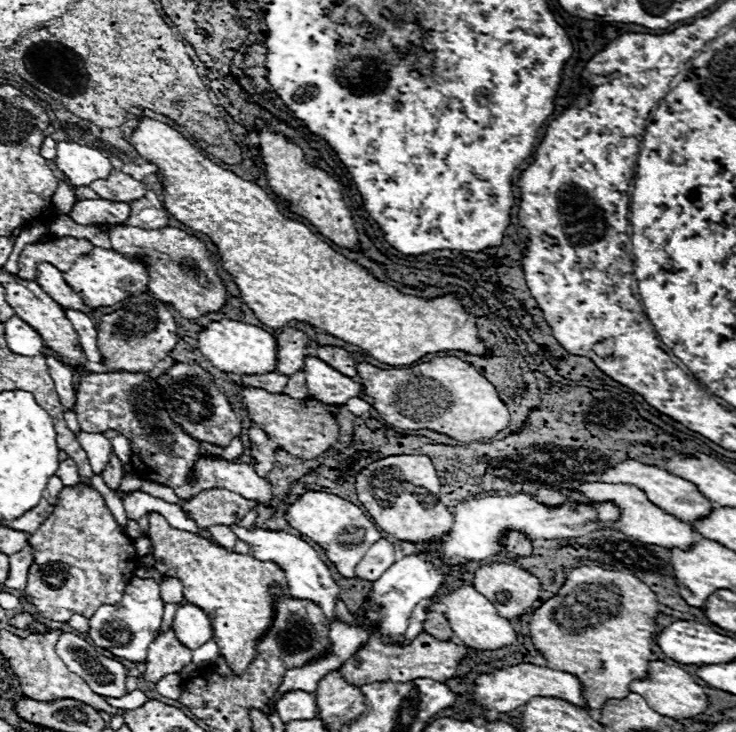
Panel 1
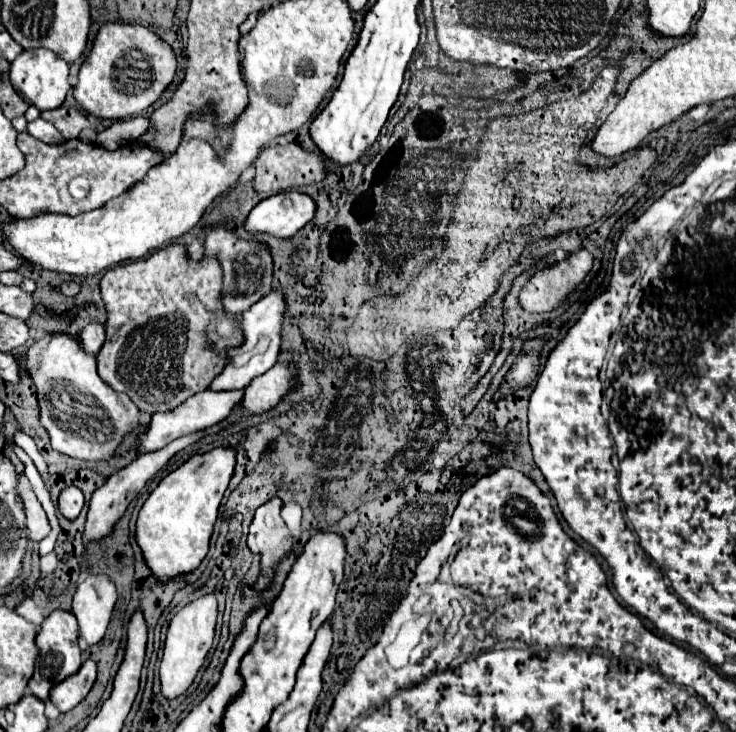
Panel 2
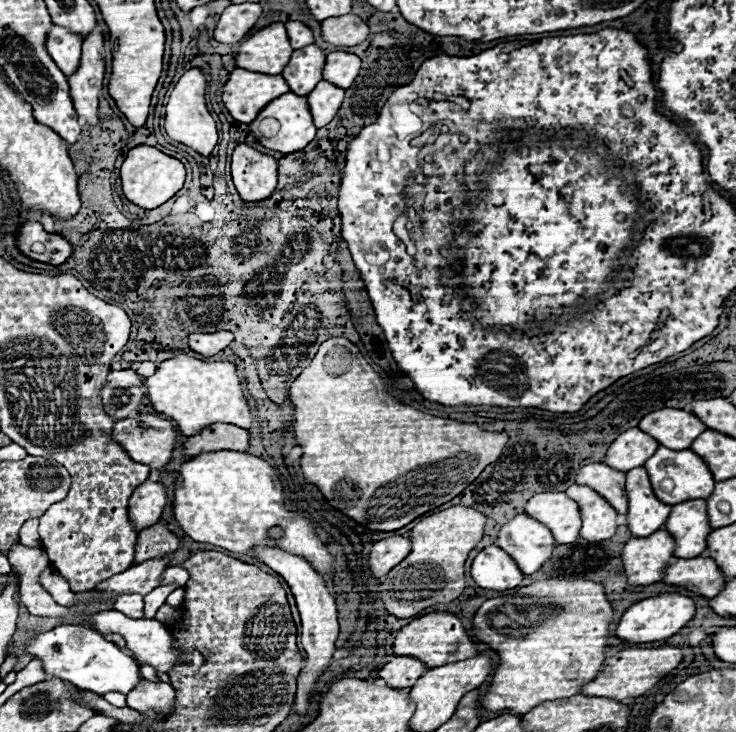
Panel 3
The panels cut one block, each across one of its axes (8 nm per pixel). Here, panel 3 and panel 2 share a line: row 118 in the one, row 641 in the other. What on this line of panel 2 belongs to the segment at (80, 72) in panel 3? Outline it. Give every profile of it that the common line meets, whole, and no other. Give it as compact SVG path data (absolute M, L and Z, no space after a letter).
M88 574L88 578L80 580L72 612L78 620L80 642L84 646L94 646L102 640L116 600L116 584L106 574Z

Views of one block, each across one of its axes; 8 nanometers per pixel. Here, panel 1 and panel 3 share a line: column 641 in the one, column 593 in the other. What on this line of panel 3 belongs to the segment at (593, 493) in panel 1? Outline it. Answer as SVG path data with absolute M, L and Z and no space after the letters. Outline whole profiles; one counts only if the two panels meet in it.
M572 484L566 490L566 496L578 500L582 508L582 530L580 536L584 540L608 540L616 534L616 518L618 512L592 488Z

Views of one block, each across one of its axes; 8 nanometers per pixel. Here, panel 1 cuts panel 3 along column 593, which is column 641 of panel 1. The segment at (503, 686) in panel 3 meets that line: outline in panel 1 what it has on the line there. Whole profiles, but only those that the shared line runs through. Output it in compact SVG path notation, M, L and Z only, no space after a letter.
M580 566L570 570L564 586L556 596L546 600L532 612L530 638L534 646L548 660L548 666L564 670L582 680L584 696L590 710L600 710L608 698L626 698L630 694L630 682L646 676L652 662L652 646L656 638L656 616L660 614L660 602L656 594L636 576L604 570L600 566Z

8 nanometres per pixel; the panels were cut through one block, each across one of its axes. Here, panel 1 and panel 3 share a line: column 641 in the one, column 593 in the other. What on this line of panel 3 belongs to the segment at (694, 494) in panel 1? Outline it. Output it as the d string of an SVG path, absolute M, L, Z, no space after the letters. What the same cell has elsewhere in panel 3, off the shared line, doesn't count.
M592 462L580 468L578 476L576 476L576 484L586 484L590 488L594 488L598 494L602 494L612 508L618 514L626 514L628 512L628 496L624 490L626 484L626 474L618 472L602 462Z

